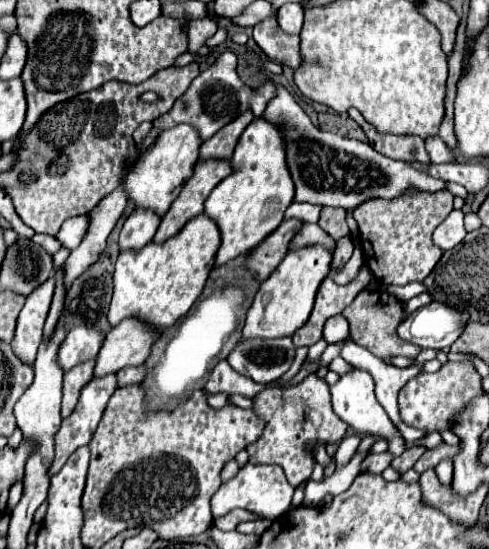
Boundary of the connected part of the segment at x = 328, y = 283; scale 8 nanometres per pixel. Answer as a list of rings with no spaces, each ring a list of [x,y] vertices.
[[[362,266],[358,276],[346,286],[336,284],[332,278],[324,278],[318,288],[314,310],[308,320],[326,320],[328,316],[340,314],[356,298],[356,294],[366,288],[370,280],[372,280],[372,274],[366,266]]]

